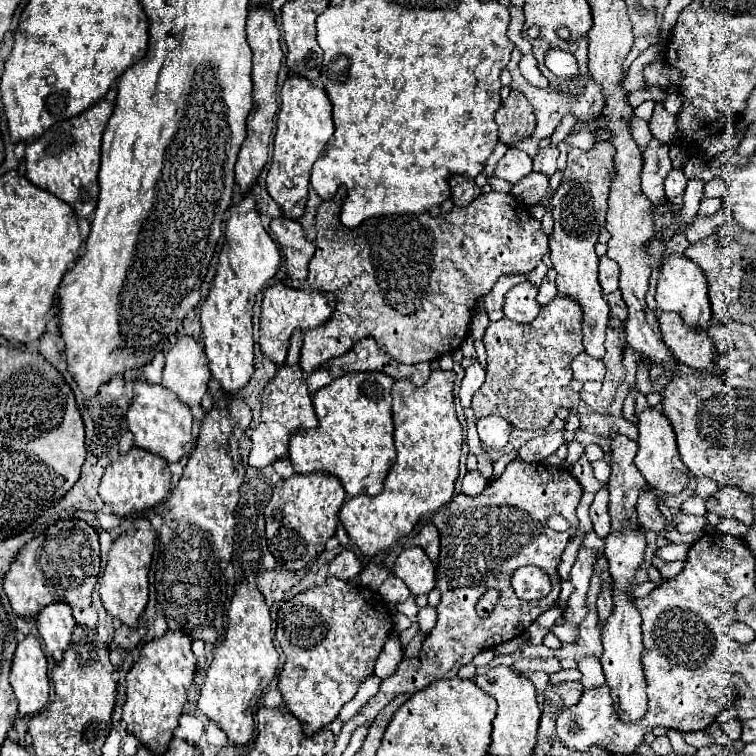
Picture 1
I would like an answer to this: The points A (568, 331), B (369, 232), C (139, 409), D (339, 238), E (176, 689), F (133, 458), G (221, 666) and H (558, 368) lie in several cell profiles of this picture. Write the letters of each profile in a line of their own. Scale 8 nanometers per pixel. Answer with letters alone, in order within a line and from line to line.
A H
B D
C
E
F
G

